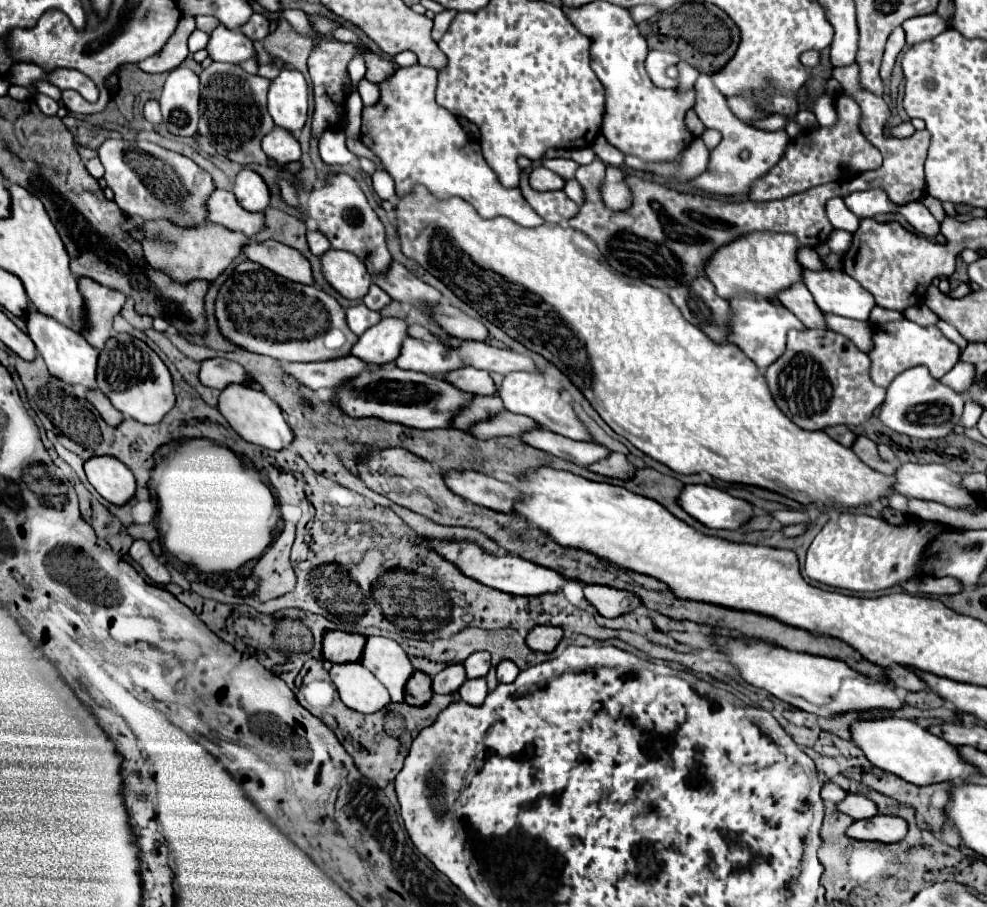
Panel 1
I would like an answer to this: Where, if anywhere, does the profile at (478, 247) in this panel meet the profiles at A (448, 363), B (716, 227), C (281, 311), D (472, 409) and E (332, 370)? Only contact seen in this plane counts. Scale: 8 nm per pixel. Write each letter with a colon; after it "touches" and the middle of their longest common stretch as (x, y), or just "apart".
A: apart
B: touches (610, 263)
C: apart
D: apart
E: apart

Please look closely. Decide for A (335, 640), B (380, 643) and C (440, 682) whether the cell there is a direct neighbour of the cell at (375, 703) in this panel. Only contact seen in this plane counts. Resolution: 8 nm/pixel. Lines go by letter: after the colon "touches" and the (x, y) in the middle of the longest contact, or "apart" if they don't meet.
A: touches (346, 661)
B: touches (376, 678)
C: apart

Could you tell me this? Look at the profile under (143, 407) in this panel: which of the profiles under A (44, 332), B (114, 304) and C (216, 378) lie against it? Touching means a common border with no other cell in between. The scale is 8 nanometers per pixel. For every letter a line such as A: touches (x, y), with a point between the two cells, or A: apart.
A: touches (96, 369)
B: touches (105, 342)
C: apart

